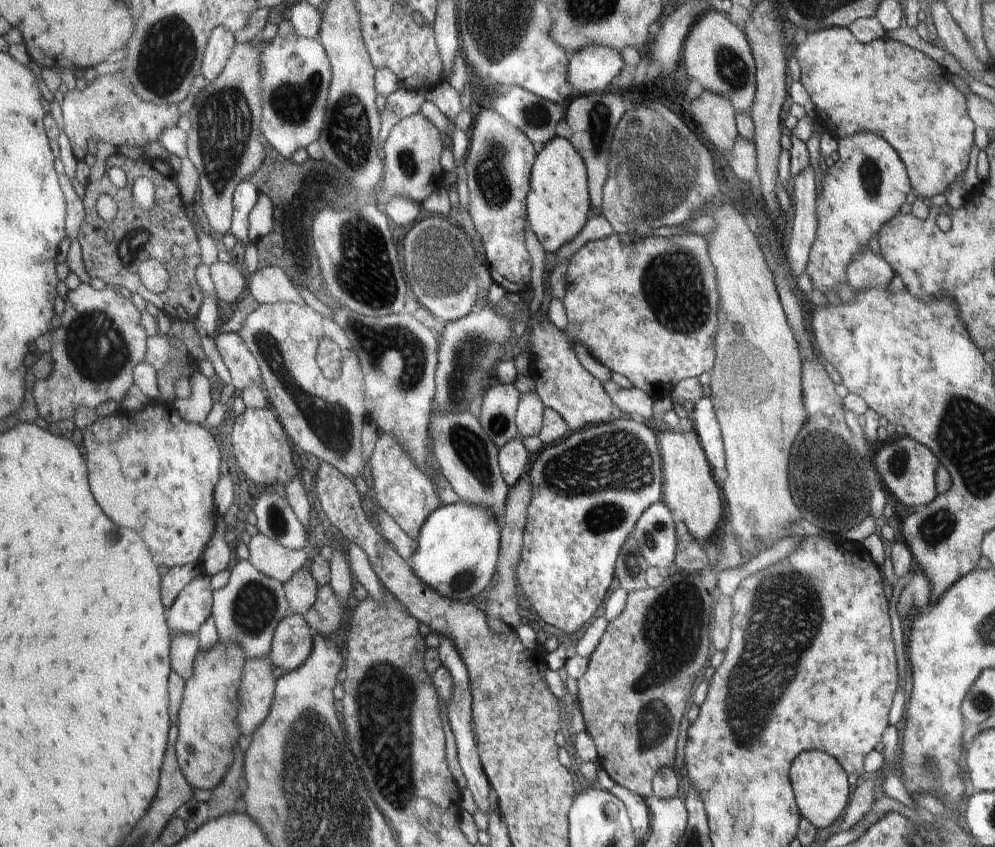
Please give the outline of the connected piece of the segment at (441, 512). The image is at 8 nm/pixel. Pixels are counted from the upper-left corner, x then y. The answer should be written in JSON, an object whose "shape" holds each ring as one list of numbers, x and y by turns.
{"shape":[[464,501,457,505,444,505,425,524,411,567,422,582,442,596,468,603,488,590,496,572,499,572,503,548,502,526,503,522,486,507]]}

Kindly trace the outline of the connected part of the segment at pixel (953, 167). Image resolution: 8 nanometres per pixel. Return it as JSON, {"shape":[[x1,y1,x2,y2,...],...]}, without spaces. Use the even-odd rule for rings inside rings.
{"shape":[[830,27,819,31,808,32,806,41,796,47,795,57,801,68,800,82,804,85,808,96,817,108,818,116,816,120,818,124,828,128,828,132,837,139,857,135,863,130,872,131,874,134,880,135,886,142,890,143,890,146,892,146,902,159,911,187,916,190,915,192,917,194,928,199,936,196,936,194,946,194,948,186,955,182,954,178,966,171,970,150,972,150,972,146,975,144,976,126,969,117,965,96,953,85,951,75,946,67,943,67,931,57,918,51,918,49,914,49,900,41,891,41,890,39,884,38,876,39,868,44,858,42,848,27]]}

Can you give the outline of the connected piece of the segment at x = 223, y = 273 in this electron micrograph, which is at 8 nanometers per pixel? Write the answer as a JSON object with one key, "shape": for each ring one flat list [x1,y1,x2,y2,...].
{"shape":[[218,261,211,266,213,279,215,280,219,298,231,305,236,305,238,300,247,292,248,280,233,262]]}

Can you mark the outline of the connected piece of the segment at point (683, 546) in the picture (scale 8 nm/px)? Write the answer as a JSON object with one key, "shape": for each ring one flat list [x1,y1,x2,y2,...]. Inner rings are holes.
{"shape":[[686,521,678,524,680,532,679,551,677,554,677,566,683,572,700,573,706,570,709,565,708,552,701,543,694,538,693,532,686,524]]}

